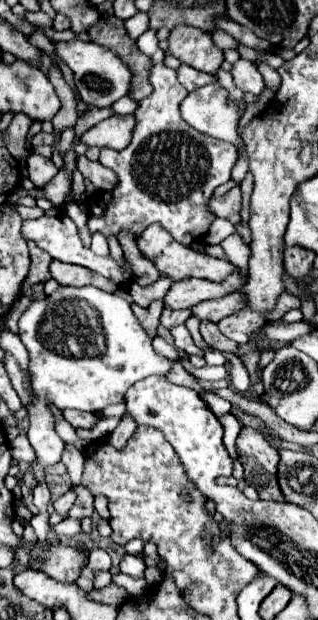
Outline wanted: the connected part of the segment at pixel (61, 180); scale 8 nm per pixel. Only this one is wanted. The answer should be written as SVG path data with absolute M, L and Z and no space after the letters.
M70 150L64 156L64 162L66 162L66 170L60 170L48 184L42 186L44 198L48 202L52 202L54 206L62 206L64 204L64 196L66 196L66 192L70 188L70 174L74 172L74 150Z

